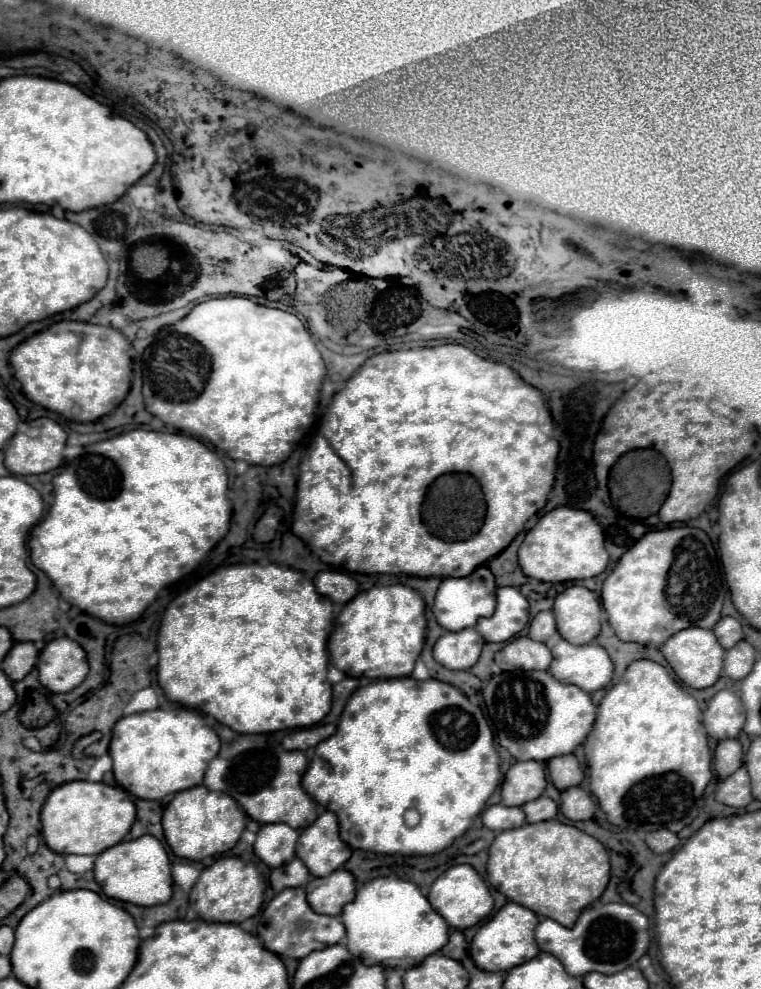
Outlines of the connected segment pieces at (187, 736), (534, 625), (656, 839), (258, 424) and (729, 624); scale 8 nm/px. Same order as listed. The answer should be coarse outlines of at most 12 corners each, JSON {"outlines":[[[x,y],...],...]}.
{"outlines":[[[183,706],[113,726],[113,776],[143,800],[199,786],[219,736]],[[539,612],[529,638],[547,642],[557,632],[553,612]],[[665,828],[649,832],[645,842],[655,854],[679,846],[677,834]],[[211,298],[143,352],[145,408],[257,466],[310,436],[295,314]],[[731,616],[715,624],[719,644],[733,648],[743,640],[741,624]]]}

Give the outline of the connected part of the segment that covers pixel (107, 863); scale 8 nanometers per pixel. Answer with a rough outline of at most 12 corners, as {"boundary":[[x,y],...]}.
{"boundary":[[151,834],[101,852],[109,898],[137,906],[173,894],[171,862]]}

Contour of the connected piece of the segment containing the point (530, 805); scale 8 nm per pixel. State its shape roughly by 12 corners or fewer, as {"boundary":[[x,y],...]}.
{"boundary":[[539,796],[523,806],[529,824],[557,816],[557,804]]}

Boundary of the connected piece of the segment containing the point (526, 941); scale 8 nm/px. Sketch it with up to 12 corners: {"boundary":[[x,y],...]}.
{"boundary":[[507,902],[477,930],[469,954],[487,972],[539,954],[539,918]]}

